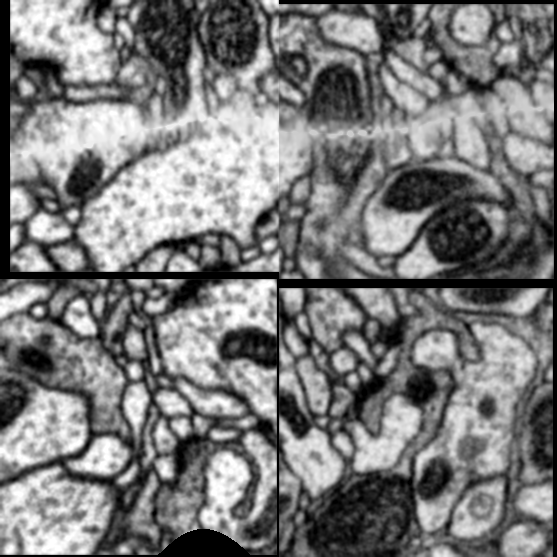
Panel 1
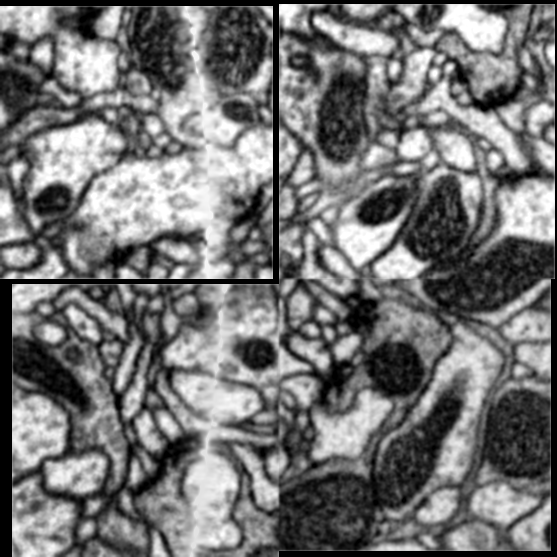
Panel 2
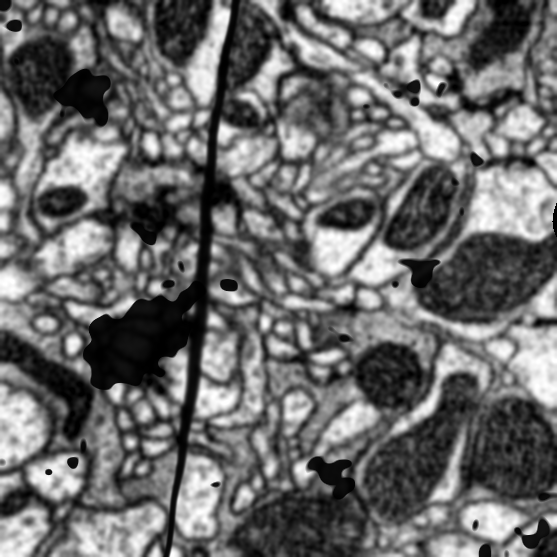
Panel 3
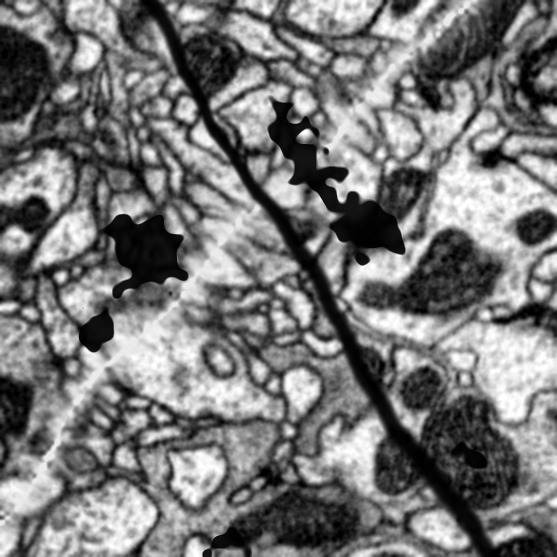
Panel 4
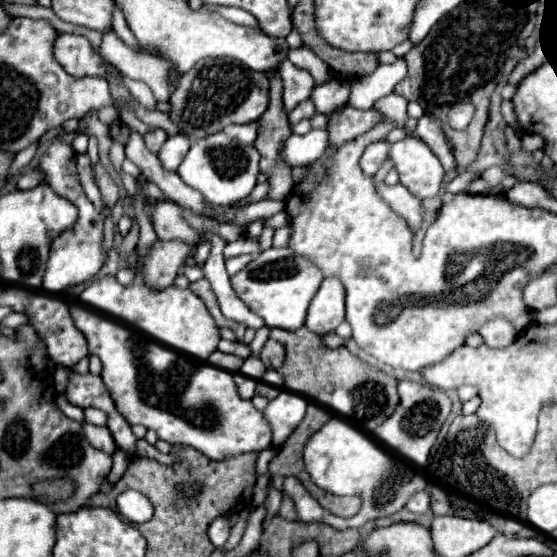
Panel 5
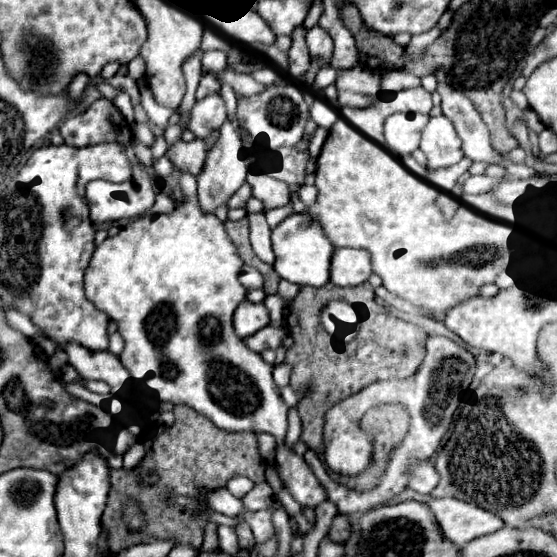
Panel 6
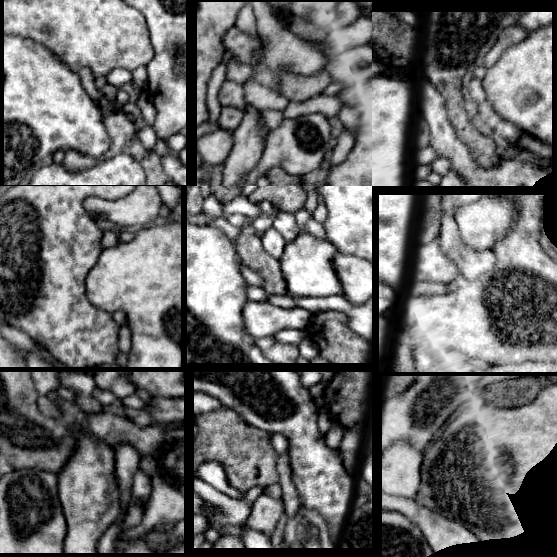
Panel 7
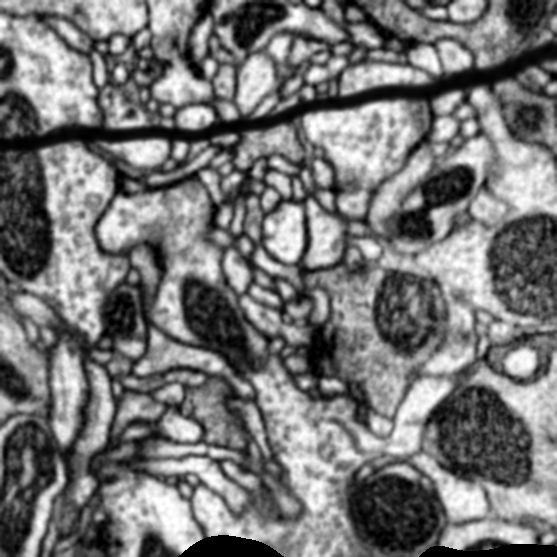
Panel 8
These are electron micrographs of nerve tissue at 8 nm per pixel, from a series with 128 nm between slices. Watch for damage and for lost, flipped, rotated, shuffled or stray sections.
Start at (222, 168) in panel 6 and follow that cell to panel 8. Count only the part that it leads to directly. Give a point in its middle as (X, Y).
(257, 79)

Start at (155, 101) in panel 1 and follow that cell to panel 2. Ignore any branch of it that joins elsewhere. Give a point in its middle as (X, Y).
(153, 125)

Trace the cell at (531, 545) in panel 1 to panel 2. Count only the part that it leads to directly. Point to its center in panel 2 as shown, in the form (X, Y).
(475, 539)

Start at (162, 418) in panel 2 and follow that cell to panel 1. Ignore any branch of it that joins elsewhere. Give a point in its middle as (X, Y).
(183, 427)

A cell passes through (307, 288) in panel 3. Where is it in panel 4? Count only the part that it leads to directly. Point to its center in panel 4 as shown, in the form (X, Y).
(271, 268)

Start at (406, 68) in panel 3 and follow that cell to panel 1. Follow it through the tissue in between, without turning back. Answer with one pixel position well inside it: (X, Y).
(397, 151)

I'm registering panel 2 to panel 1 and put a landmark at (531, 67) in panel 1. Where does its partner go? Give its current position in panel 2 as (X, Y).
(544, 81)

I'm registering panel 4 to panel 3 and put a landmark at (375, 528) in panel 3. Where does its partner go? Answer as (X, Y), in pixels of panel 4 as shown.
(386, 513)

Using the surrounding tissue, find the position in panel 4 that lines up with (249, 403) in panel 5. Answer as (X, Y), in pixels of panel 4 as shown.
(255, 377)

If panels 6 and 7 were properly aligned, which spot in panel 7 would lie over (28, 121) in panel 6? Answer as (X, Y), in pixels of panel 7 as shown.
(37, 135)

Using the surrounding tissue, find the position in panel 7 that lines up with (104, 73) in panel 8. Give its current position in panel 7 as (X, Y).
(101, 97)

